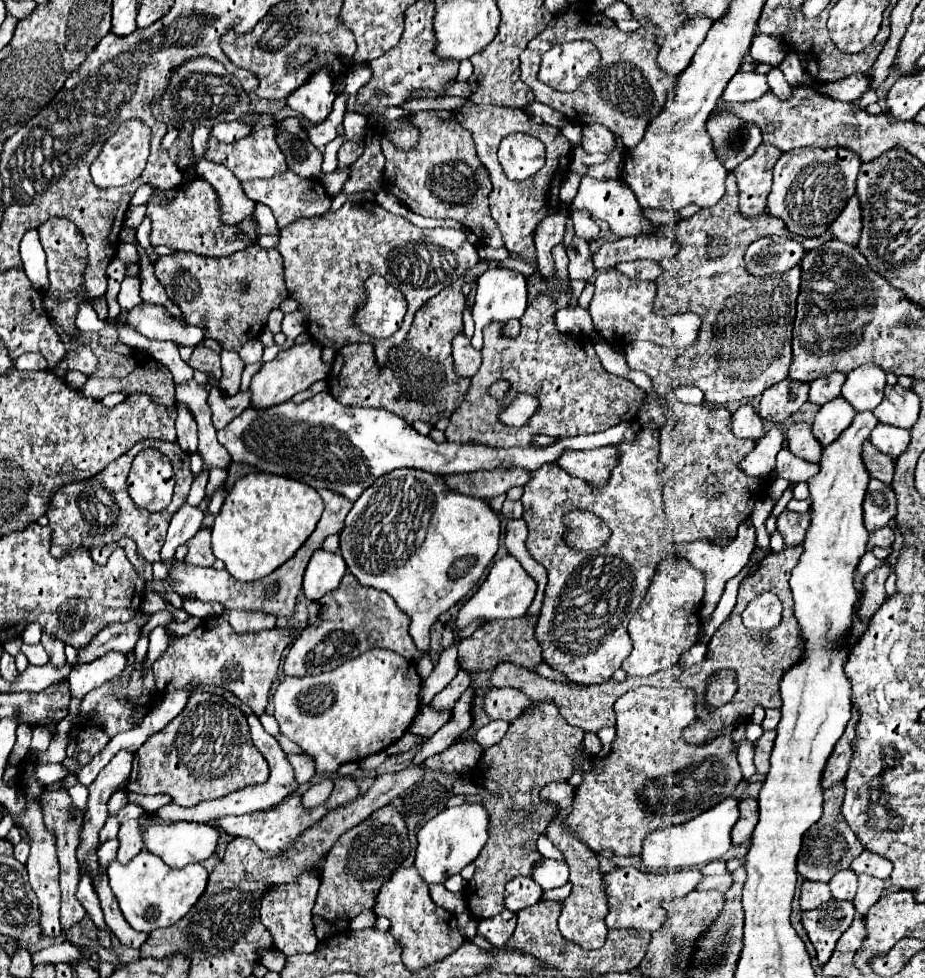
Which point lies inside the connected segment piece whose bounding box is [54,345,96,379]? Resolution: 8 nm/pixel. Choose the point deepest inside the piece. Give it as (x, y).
(83, 359)

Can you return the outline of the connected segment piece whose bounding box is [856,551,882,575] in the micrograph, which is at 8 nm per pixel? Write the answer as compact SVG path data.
M868 551L868 553L860 559L856 573L858 573L858 575L866 575L868 571L874 571L876 567L880 567L880 563L882 563L882 561L880 561L880 559L876 559L872 551Z

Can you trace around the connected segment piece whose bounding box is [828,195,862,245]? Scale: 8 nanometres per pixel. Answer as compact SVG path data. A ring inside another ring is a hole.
M852 195L848 199L848 205L844 207L844 211L838 215L836 223L832 223L828 231L832 231L832 235L836 235L836 239L844 243L852 243L852 245L858 243L862 231L862 211L860 211L858 195Z

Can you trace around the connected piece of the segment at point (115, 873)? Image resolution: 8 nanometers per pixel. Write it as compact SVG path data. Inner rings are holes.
M144 851L136 855L128 865L120 865L116 859L110 861L108 877L120 911L124 913L124 919L130 923L130 927L142 933L152 933L160 927L174 925L194 907L194 903L206 889L208 871L202 865L172 869L160 857Z

